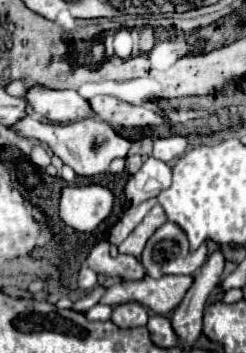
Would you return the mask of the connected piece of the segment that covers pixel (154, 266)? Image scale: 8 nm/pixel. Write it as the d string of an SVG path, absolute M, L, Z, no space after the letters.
M172 221L164 223L146 243L142 253L142 265L152 277L160 275L194 275L208 257L208 247L202 243L190 253L186 233Z

